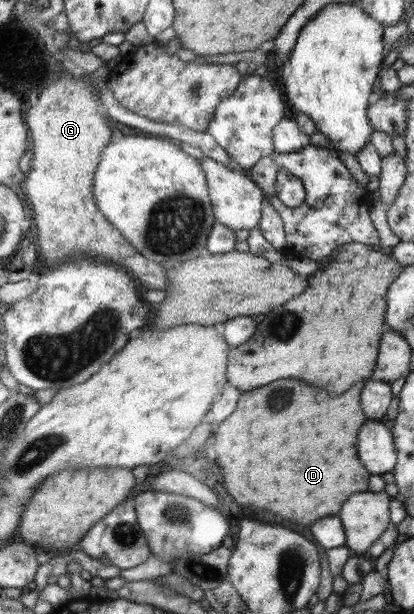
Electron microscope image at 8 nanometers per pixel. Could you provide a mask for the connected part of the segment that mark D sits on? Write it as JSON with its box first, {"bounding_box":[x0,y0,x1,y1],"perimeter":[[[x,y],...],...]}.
{"bounding_box":[215,378,370,524],"perimeter":[[[284,378],[269,383],[268,385],[242,392],[241,398],[237,403],[237,410],[217,428],[215,432],[215,448],[219,448],[219,454],[217,454],[217,460],[225,472],[225,488],[227,492],[235,498],[235,502],[243,504],[243,506],[251,506],[251,508],[261,508],[261,510],[271,510],[287,520],[293,520],[297,524],[311,524],[319,518],[325,518],[325,516],[333,516],[341,510],[345,498],[349,498],[349,494],[355,494],[359,492],[365,492],[368,490],[368,478],[370,472],[359,462],[357,458],[357,432],[359,428],[367,422],[367,417],[363,412],[360,402],[360,394],[363,390],[364,384],[367,380],[359,381],[353,384],[347,392],[343,394],[329,394],[327,390],[317,390],[313,386],[309,386],[307,382],[301,382],[297,378]]]}

